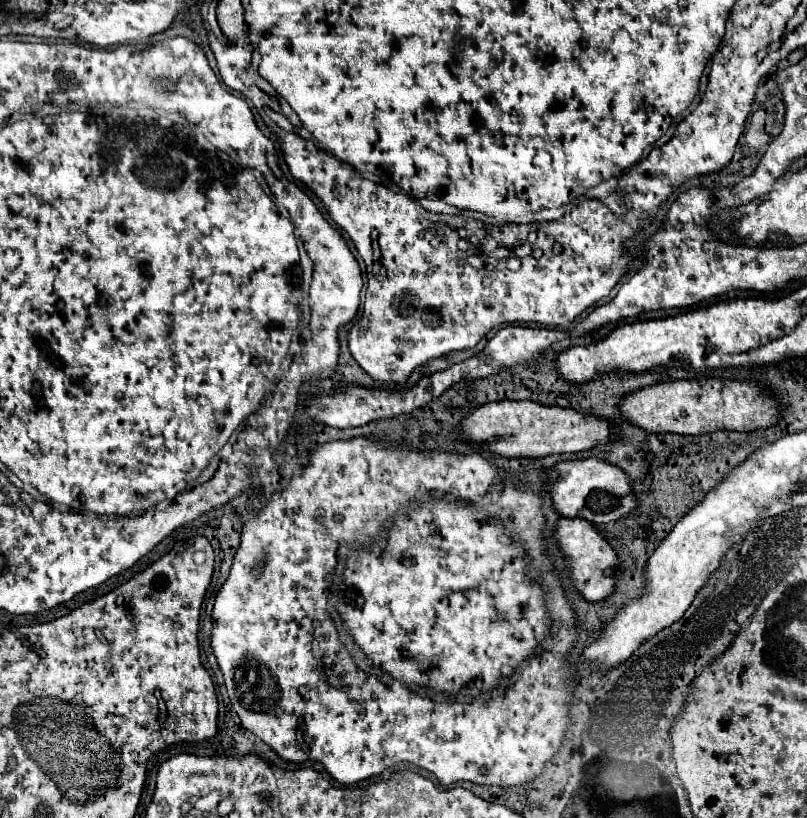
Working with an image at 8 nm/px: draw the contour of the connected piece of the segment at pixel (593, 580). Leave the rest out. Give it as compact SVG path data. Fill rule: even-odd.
M560 518L556 538L560 542L560 548L566 556L566 560L572 566L572 582L578 588L578 592L586 600L604 600L608 598L616 588L616 578L612 578L618 570L618 556L612 548L612 544L602 536L602 532L592 526L584 518Z

